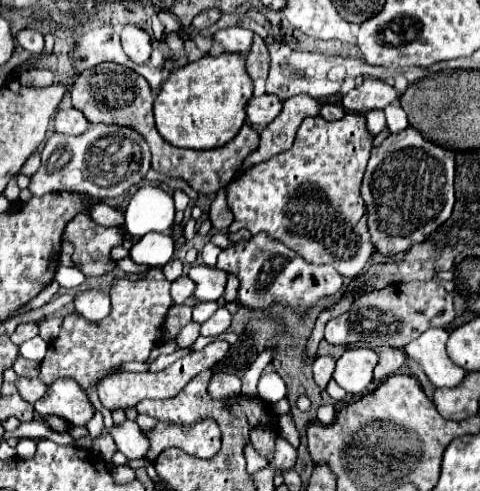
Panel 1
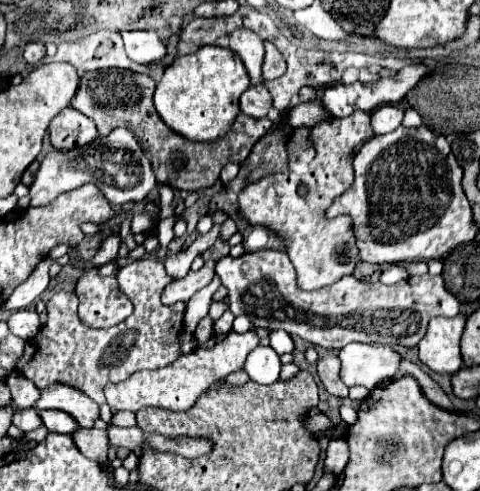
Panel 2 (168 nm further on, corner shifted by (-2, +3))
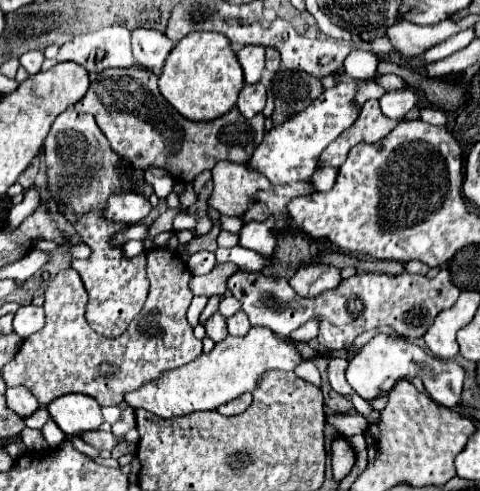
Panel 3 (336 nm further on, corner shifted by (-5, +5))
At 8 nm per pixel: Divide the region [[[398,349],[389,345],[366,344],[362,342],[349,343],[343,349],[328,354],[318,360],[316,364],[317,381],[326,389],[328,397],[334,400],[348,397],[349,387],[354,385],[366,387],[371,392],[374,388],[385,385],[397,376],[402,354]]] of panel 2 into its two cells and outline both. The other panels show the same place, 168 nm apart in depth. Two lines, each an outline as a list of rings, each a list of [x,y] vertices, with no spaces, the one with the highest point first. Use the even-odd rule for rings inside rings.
[[[349,343],[336,351],[341,362],[340,378],[344,385],[374,388],[385,385],[397,376],[402,354],[389,345]]]
[[[336,352],[322,357],[316,364],[317,381],[326,389],[328,397],[334,395],[334,400],[348,397],[349,393],[349,387],[341,381],[340,371],[341,362]]]

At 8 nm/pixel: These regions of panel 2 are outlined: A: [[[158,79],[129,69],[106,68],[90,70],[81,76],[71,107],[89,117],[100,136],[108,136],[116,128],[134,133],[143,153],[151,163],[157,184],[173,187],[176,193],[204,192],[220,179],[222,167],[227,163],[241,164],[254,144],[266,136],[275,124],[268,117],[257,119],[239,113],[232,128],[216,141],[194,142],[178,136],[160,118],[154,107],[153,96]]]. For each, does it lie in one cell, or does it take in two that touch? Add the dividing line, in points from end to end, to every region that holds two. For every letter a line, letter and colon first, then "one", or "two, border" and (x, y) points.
A: one

